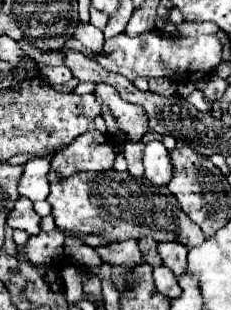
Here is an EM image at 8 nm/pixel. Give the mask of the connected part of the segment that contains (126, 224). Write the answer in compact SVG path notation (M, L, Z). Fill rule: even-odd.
M50 172L50 194L48 204L52 206L52 216L62 232L70 234L96 234L108 242L140 240L142 236L152 236L156 242L180 242L188 248L200 246L206 238L202 230L182 212L178 200L162 190L148 196L128 194L128 172L78 172L70 178L58 178Z

